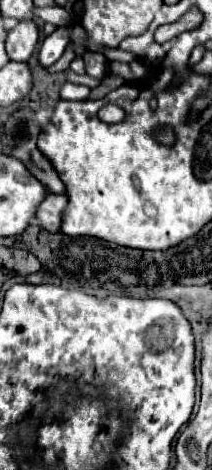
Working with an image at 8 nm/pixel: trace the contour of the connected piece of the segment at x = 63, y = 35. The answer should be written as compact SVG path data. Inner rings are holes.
M58 28L56 32L52 32L52 34L44 40L44 44L42 44L42 48L40 48L40 54L38 54L40 66L42 66L42 68L52 66L52 64L62 56L64 48L68 46L68 42L70 42L70 36L68 36L68 30L66 30L66 28Z

